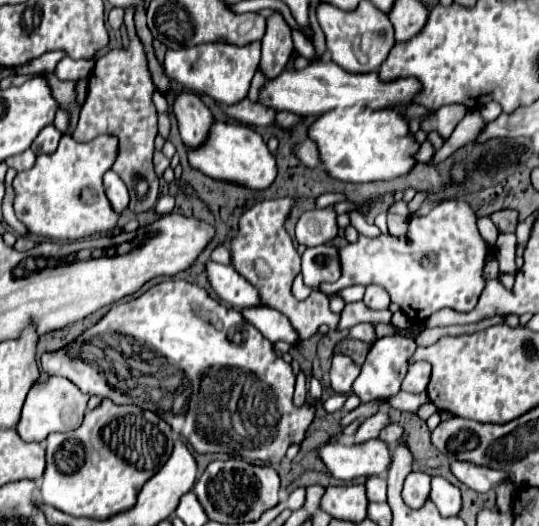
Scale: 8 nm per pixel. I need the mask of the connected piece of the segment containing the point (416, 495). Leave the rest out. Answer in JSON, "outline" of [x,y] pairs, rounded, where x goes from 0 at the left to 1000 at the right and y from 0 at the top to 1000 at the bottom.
{"outline":[[[761,897],[750,913],[746,947],[761,966],[779,966],[794,947],[798,932],[798,905],[787,897]]]}

